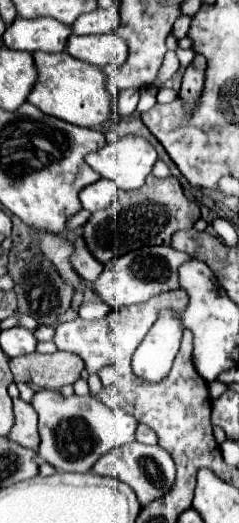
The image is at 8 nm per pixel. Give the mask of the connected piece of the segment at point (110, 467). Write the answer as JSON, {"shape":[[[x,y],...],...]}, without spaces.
{"shape":[[[139,441],[127,443],[123,447],[113,449],[107,455],[103,455],[91,471],[97,475],[117,477],[117,479],[125,481],[137,493],[141,507],[147,507],[151,501],[157,501],[159,497],[163,497],[175,483],[175,463],[171,461],[171,455],[159,445],[151,447],[151,445],[143,445]]]}

